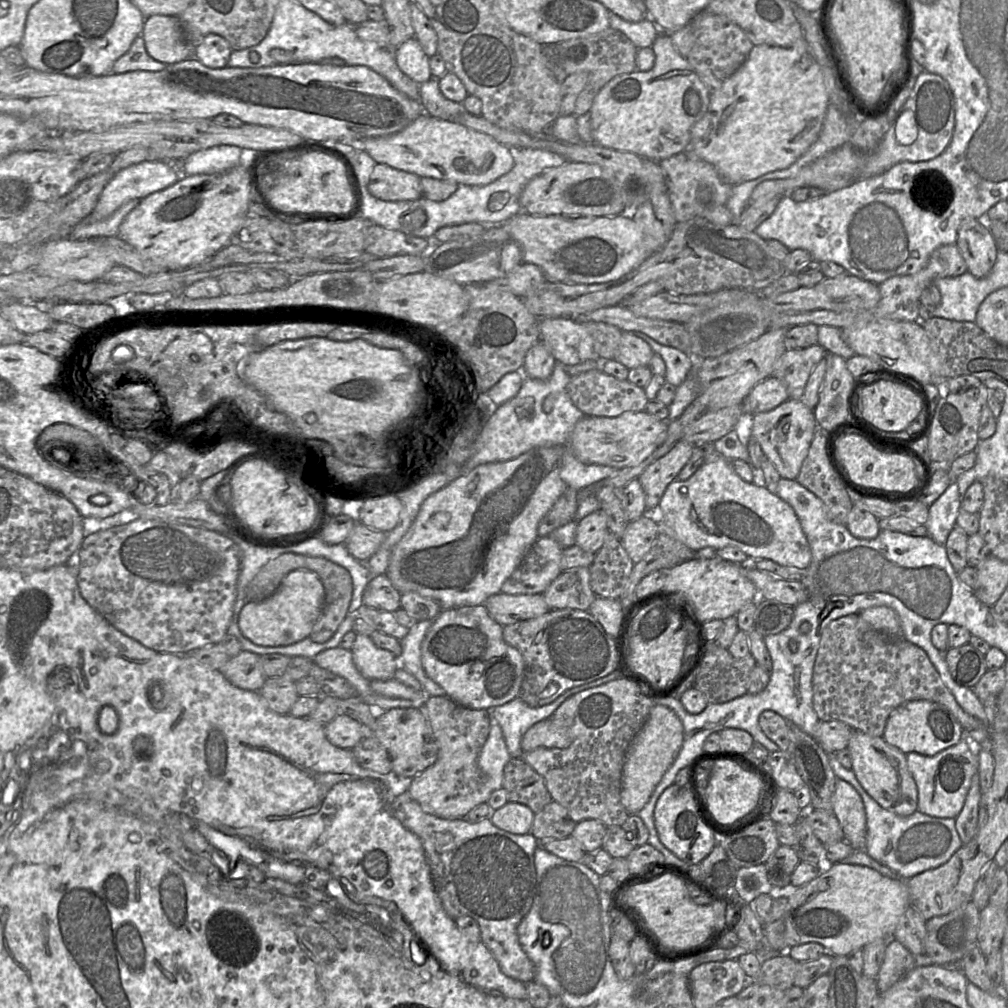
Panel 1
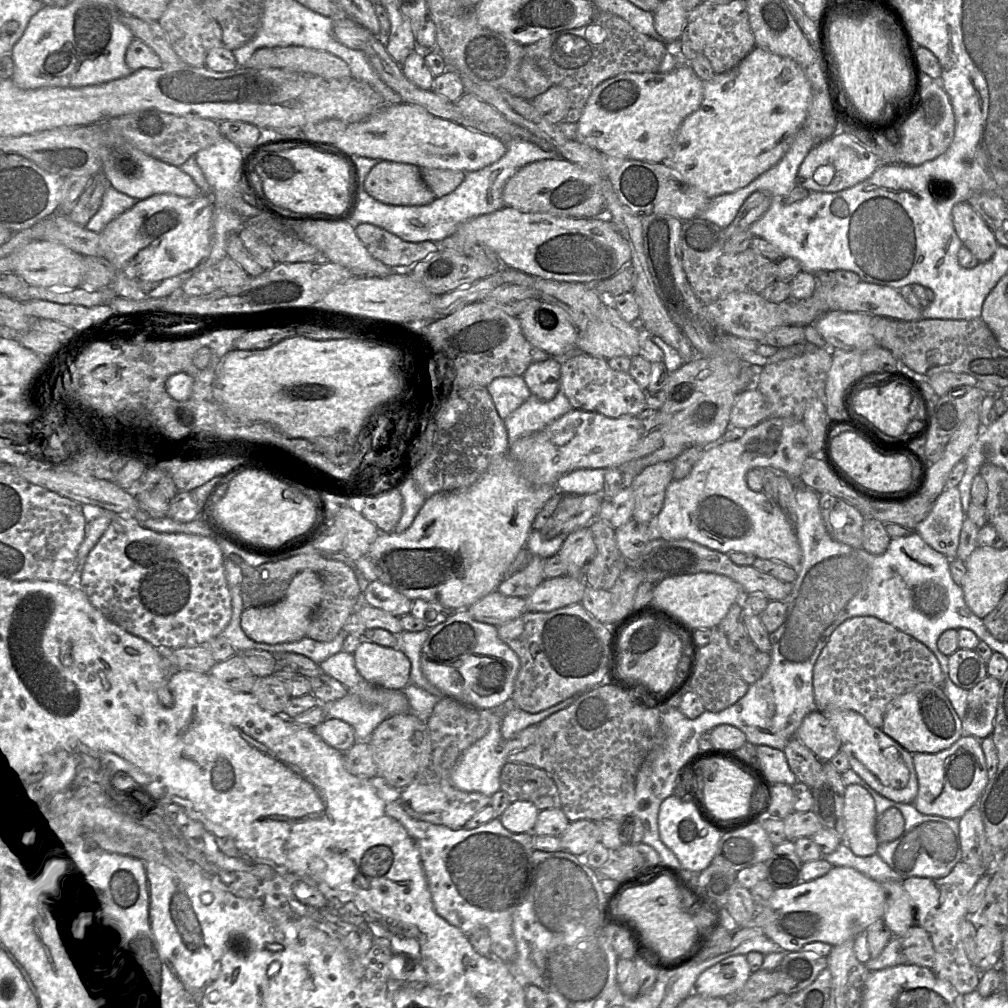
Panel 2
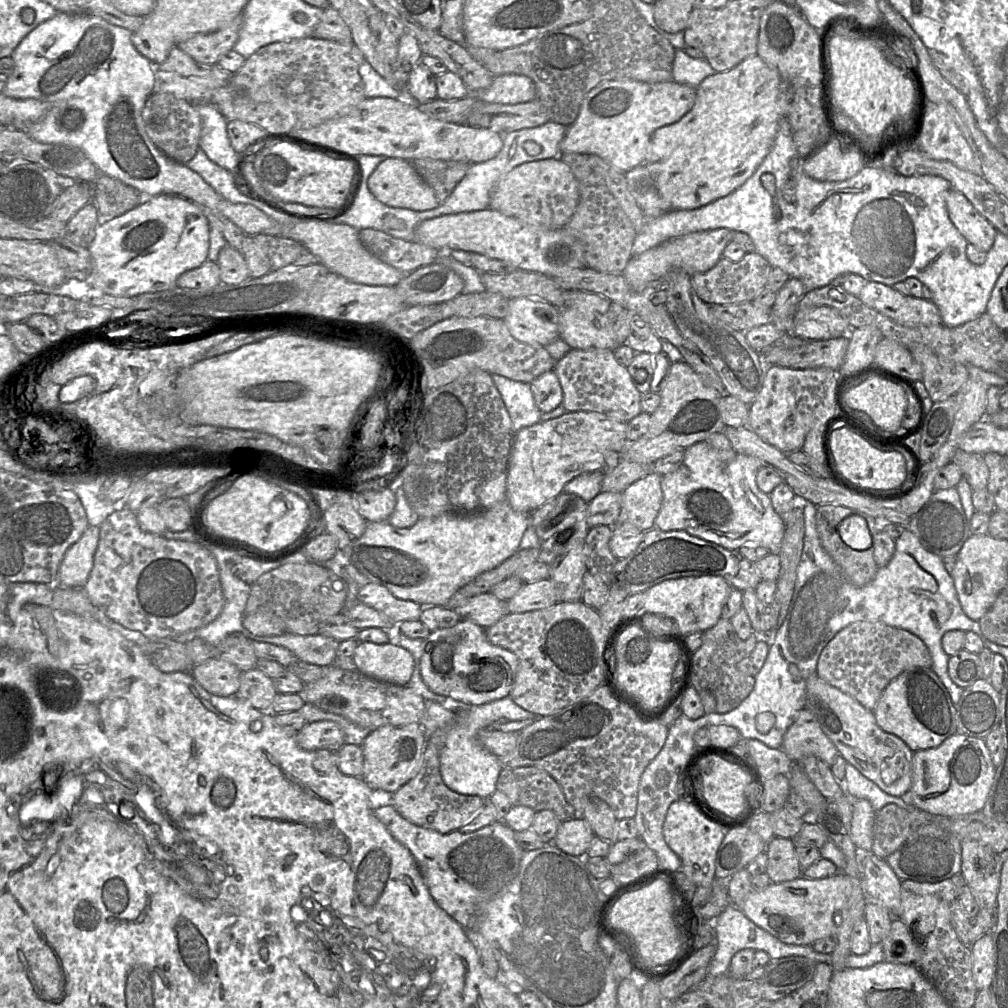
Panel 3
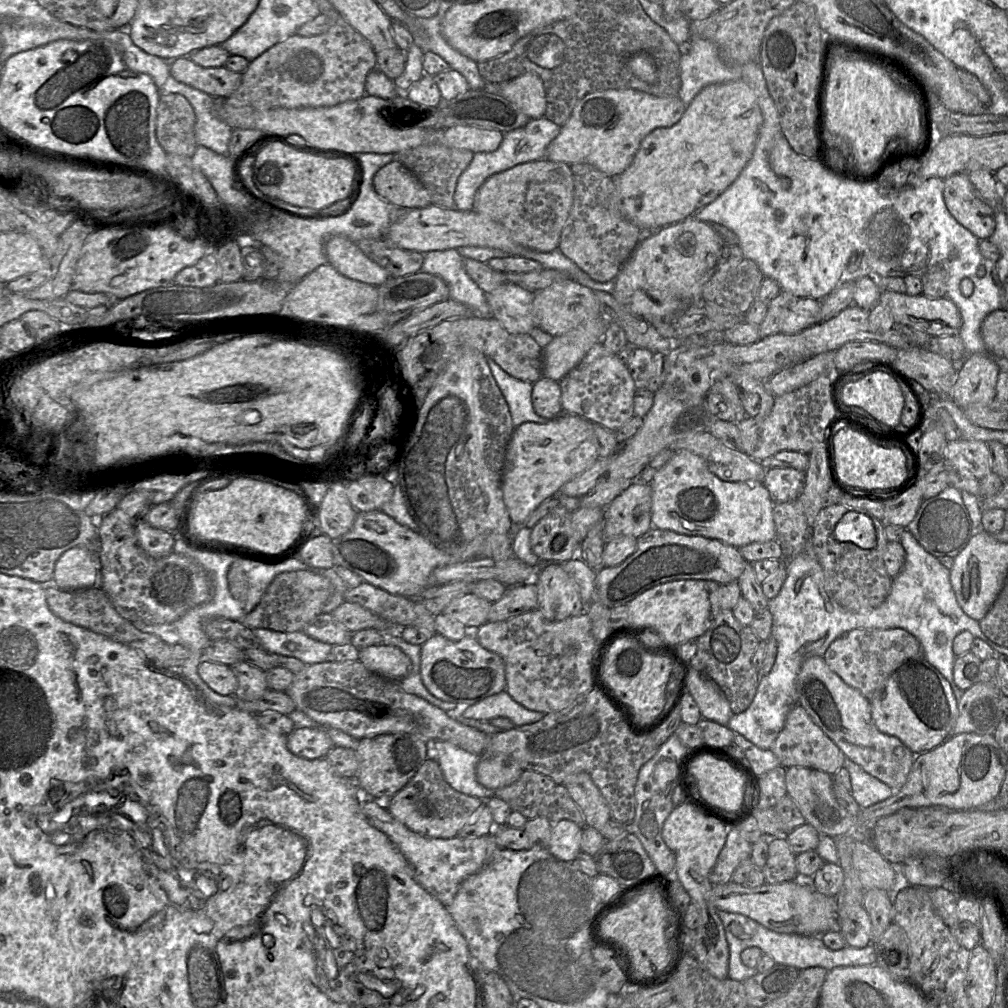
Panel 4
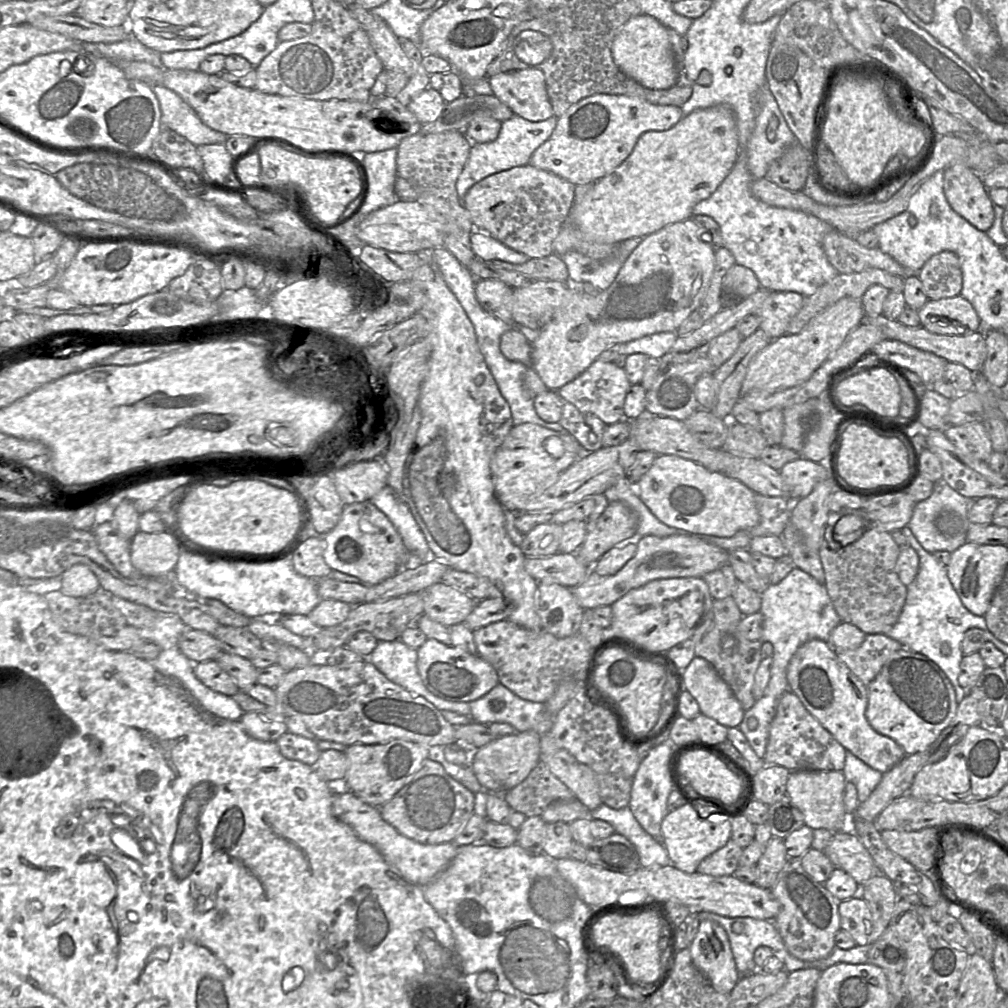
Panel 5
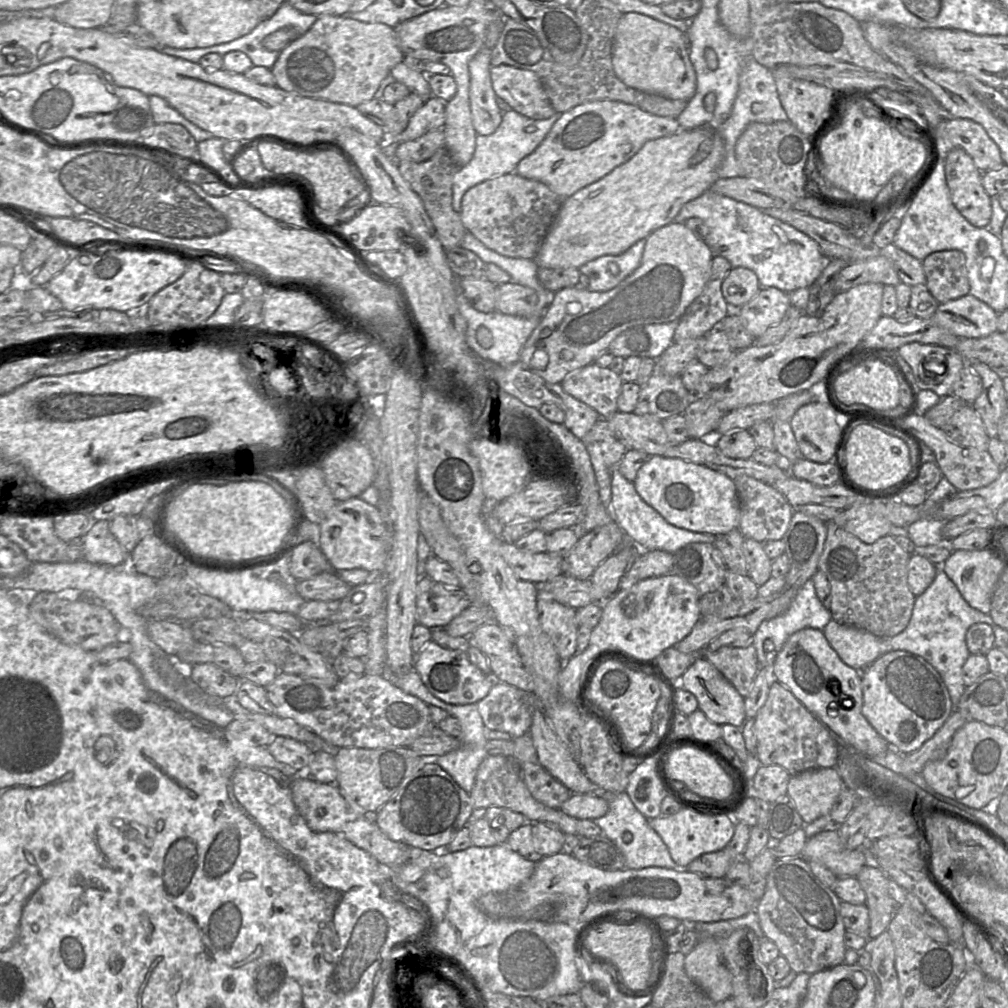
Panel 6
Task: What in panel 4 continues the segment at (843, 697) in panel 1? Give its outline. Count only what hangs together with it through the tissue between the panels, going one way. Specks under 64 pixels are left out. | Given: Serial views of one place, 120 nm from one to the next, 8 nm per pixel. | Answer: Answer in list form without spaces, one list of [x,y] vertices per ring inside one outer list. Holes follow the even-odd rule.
[[[858,628],[835,639],[823,657],[833,672],[870,701],[879,686],[903,661],[924,657],[924,650],[920,641],[905,629]]]

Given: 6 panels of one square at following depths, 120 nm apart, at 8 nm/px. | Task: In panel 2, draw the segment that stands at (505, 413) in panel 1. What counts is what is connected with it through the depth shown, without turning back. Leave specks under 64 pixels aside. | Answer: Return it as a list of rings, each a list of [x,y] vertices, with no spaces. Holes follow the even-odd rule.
[[[561,389],[550,401],[543,401],[531,395],[503,420],[509,438],[509,447],[511,442],[545,428],[572,409]]]

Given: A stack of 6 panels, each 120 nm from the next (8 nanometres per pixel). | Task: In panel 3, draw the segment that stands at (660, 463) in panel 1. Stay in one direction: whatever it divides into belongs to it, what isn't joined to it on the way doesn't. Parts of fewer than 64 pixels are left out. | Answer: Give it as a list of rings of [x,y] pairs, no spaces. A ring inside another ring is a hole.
[[[649,472],[622,492],[617,524],[631,523],[643,532],[654,527],[663,500],[661,479],[661,475]]]

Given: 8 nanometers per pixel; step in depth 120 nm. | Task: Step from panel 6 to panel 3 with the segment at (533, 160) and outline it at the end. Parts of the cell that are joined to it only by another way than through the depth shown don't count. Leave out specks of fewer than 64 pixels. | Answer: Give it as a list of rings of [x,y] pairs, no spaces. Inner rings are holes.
[[[635,80],[605,81],[585,96],[576,121],[568,127],[560,143],[560,153],[595,154],[617,170],[627,171],[645,163],[651,137],[655,130],[679,121],[695,104],[696,88],[675,81],[646,83]]]

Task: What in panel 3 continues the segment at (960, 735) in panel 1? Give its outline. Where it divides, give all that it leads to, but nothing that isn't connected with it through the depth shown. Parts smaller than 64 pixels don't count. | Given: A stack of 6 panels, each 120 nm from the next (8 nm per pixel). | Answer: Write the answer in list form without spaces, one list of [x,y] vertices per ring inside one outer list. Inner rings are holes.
[[[915,666],[895,677],[884,689],[874,710],[877,725],[900,738],[913,752],[935,748],[957,733],[956,709],[932,668]]]

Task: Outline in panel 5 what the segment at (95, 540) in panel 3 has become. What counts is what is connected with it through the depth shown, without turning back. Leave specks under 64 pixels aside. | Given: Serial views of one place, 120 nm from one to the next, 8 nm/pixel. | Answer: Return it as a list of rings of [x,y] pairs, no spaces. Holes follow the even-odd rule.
[[[75,564],[61,574],[61,592],[72,597],[83,597],[100,590],[98,578],[84,564]]]

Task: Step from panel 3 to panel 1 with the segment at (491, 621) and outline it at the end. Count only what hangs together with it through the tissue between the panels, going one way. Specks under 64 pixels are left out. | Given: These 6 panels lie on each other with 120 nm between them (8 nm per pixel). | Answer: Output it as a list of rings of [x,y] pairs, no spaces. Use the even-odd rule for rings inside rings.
[[[499,592],[490,596],[484,606],[491,618],[502,626],[533,619],[550,611],[542,594],[509,595]]]

